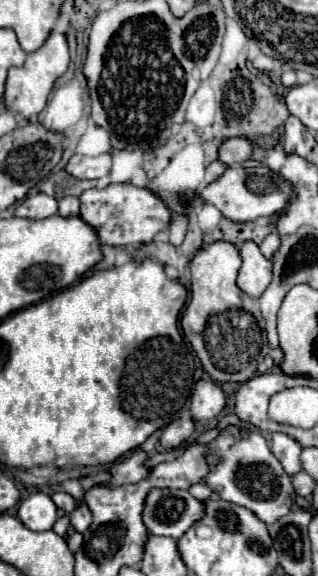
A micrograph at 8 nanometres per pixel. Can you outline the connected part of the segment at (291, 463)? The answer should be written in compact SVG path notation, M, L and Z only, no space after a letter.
M275 432L269 446L271 446L273 454L279 458L279 462L283 464L283 468L289 476L293 476L301 470L301 460L299 460L301 444L295 438L281 434L281 432Z

